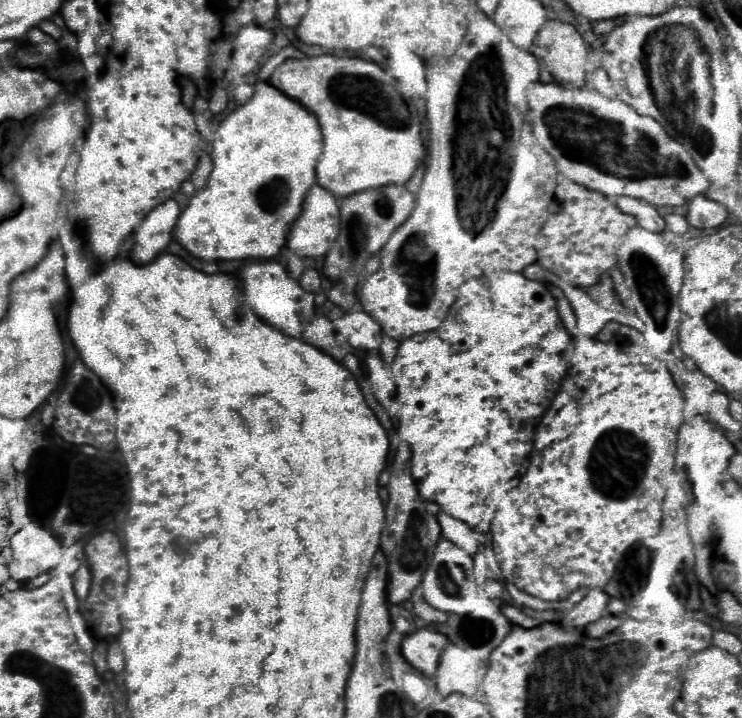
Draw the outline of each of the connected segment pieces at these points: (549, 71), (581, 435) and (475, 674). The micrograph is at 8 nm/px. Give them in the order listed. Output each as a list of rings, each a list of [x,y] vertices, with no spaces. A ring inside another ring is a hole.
[[[550,20],[538,32],[534,46],[530,50],[532,56],[540,62],[540,82],[542,84],[560,84],[566,88],[584,88],[588,82],[588,48],[582,36],[564,22]]]
[[[578,338],[572,350],[572,366],[568,374],[564,376],[558,394],[554,396],[548,412],[540,418],[538,430],[534,436],[534,450],[530,458],[530,466],[526,474],[520,478],[520,484],[516,488],[510,488],[506,496],[498,502],[496,518],[492,520],[492,546],[496,552],[496,560],[500,562],[500,568],[506,572],[506,578],[514,582],[514,586],[530,596],[548,600],[548,602],[560,602],[566,600],[576,588],[588,586],[588,588],[602,588],[612,578],[616,564],[620,562],[622,554],[638,540],[644,540],[648,536],[654,536],[660,530],[662,512],[660,512],[660,498],[662,492],[658,492],[658,472],[662,468],[674,466],[676,460],[676,436],[678,428],[684,422],[684,400],[680,396],[680,390],[676,388],[670,372],[666,366],[652,358],[652,356],[630,356],[626,354],[620,344],[616,342],[598,342],[592,338]]]
[[[448,644],[438,660],[438,670],[434,678],[436,690],[442,696],[448,696],[452,692],[476,696],[478,686],[484,680],[484,672],[486,668],[480,662],[474,662],[464,648]]]

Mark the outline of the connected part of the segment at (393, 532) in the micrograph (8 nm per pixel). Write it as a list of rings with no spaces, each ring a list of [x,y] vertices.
[[[400,446],[388,484],[390,500],[386,504],[386,528],[382,534],[382,552],[388,562],[388,582],[386,582],[386,602],[400,604],[410,598],[412,590],[420,584],[424,570],[432,562],[436,544],[440,542],[440,526],[432,514],[424,510],[424,500],[416,492],[414,480],[410,476],[410,448]]]

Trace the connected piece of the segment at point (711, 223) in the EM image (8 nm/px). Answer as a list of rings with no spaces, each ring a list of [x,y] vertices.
[[[694,196],[688,202],[688,212],[686,212],[686,220],[692,228],[704,230],[704,228],[716,228],[726,220],[726,208],[718,202],[712,202],[708,198]]]

